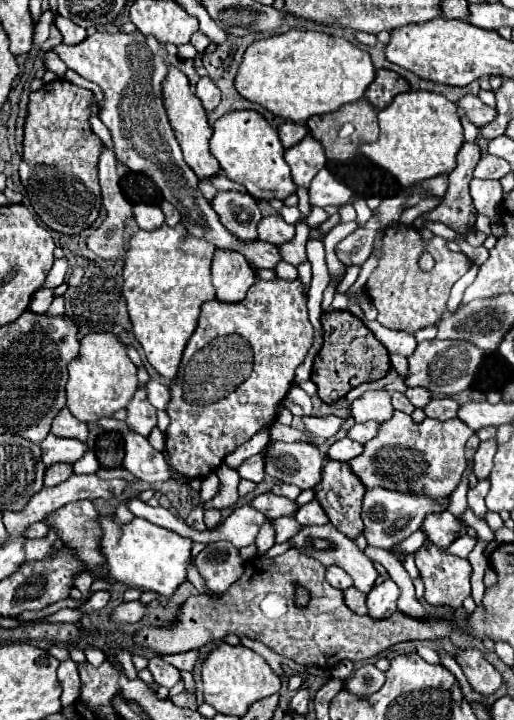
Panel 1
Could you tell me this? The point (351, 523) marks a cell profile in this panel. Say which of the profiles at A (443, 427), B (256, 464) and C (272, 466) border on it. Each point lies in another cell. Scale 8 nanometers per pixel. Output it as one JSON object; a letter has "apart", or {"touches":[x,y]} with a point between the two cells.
{"A":{"touches":[357,475]},"B":"apart","C":{"touches":[321,475]}}

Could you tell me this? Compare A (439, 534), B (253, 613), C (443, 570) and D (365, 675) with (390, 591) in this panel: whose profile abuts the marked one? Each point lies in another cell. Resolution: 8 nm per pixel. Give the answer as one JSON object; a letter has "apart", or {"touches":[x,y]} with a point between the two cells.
{"A":"apart","B":{"touches":[380,619]},"C":"apart","D":"apart"}

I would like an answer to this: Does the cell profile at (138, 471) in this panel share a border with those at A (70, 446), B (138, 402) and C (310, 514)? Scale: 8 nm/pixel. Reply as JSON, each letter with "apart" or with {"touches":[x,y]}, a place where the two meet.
{"A":"apart","B":{"touches":[138,433]},"C":"apart"}

